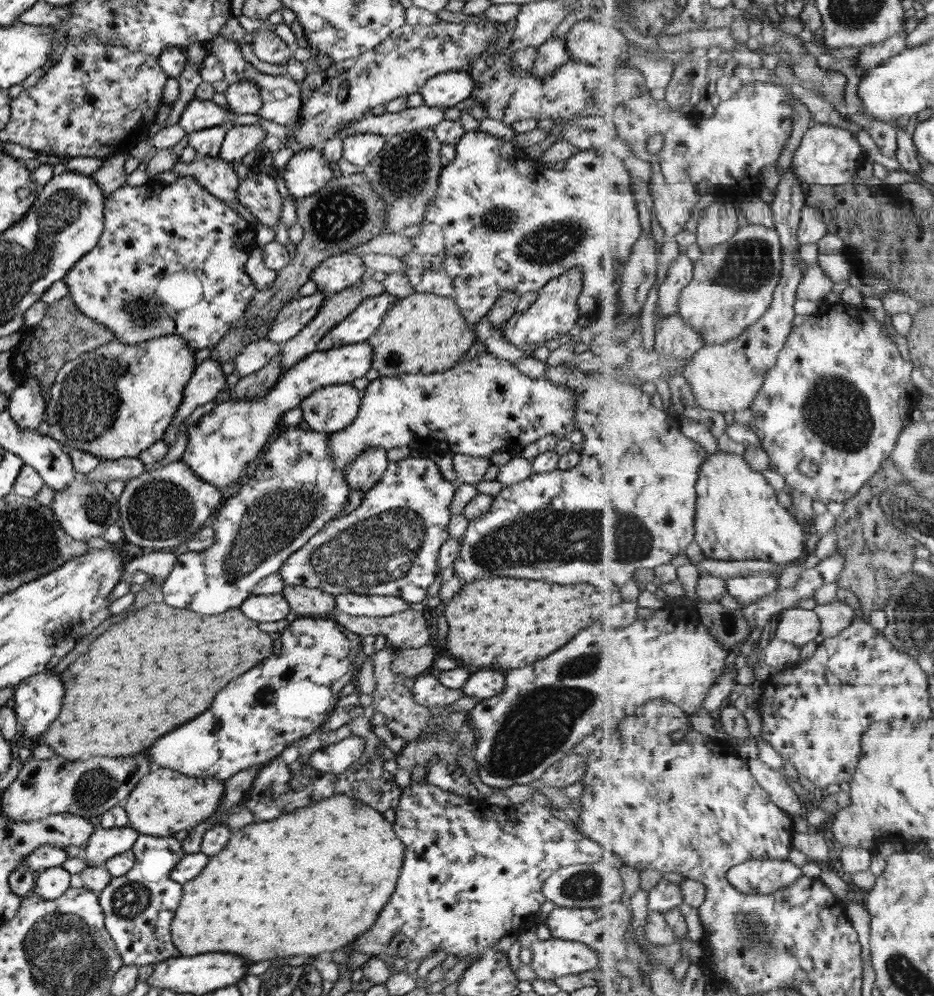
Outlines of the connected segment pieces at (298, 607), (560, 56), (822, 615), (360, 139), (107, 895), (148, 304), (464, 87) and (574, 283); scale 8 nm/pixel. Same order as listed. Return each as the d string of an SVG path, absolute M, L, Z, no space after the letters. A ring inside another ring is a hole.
M284 586L280 593L299 617L325 617L335 610L334 596L316 588Z
M550 37L540 44L536 50L537 58L533 61L531 68L531 77L537 81L541 81L547 75L553 73L555 69L559 69L561 64L569 60L566 48L564 47L564 39L555 39Z
M837 600L830 604L817 605L814 609L822 622L821 639L838 635L850 627L859 614L851 606Z
M353 134L353 136L345 136L342 139L341 158L354 164L359 168L363 168L371 159L377 156L378 152L385 145L387 138L369 134Z
M137 835L130 848L134 856L133 866L124 875L111 877L110 881L97 892L96 899L103 913L105 930L113 940L123 966L145 966L179 956L178 950L171 942L169 927L180 901L181 884L173 882L168 874L183 855L180 842L173 836Z
M178 175L177 179L172 183L164 182L146 182L140 187L123 185L118 190L113 190L113 193L105 195L103 198L103 228L99 240L95 246L72 264L72 267L67 271L67 274L62 278L67 286L68 296L73 301L73 304L87 318L98 322L107 330L111 331L114 340L125 345L133 346L145 341L165 336L166 334L176 334L187 343L187 347L199 351L201 349L211 349L215 344L221 341L221 337L235 326L237 320L246 309L248 302L252 300L252 296L256 291L255 285L251 282L249 276L244 269L245 261L249 253L257 246L254 239L253 222L245 220L235 211L229 209L225 202L219 201L209 194L200 184L195 182L192 176ZM189 308L189 324L174 324L175 316L183 310Z
M448 71L431 76L420 89L423 105L433 108L457 106L469 98L473 83L463 71Z
M577 267L566 270L555 278L548 280L538 291L536 299L527 310L513 313L498 328L504 338L517 349L527 345L541 344L551 338L559 339L560 336L569 332L578 317L576 300L582 287L580 270Z

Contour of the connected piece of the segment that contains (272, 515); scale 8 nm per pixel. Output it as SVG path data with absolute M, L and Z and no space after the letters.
M282 426L260 455L259 469L253 477L233 497L221 501L209 521L213 529L211 545L201 552L178 550L167 580L161 584L163 602L167 606L187 608L207 616L221 614L229 608L238 608L245 598L253 594L253 587L259 580L278 573L287 557L302 548L331 519L343 515L343 507L351 490L344 481L344 471L332 466L332 458L328 454L328 433Z

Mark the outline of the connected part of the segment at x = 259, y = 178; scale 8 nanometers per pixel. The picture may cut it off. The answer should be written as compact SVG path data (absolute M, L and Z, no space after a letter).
M258 172L240 179L234 190L235 199L263 226L273 228L280 220L281 200L273 175Z

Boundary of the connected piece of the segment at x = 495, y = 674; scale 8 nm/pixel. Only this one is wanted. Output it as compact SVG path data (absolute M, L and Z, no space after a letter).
M481 669L469 676L463 687L462 694L474 698L478 703L480 700L491 698L505 686L505 672L499 669Z

